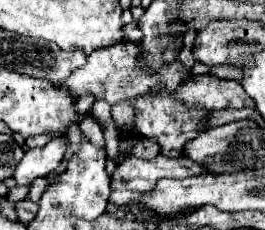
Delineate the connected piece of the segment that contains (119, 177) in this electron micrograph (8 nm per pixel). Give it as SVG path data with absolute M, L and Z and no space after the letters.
M158 154L152 160L128 156L112 172L112 190L126 188L150 192L150 188L154 188L156 180L160 178L188 178L198 174L204 174L204 168L184 156L168 158Z

